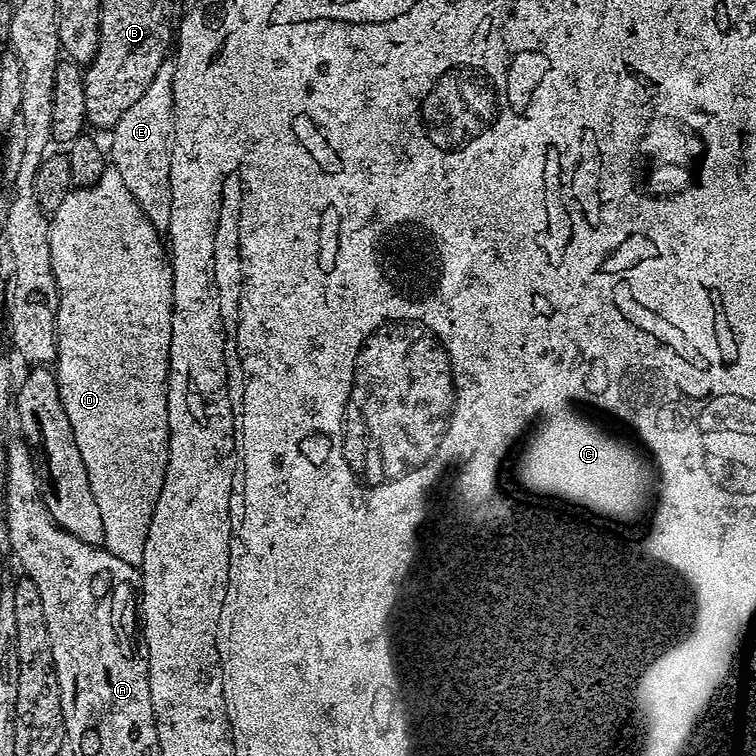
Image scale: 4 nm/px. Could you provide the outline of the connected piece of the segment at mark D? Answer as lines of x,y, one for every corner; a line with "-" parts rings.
108,166
102,178
89,188
73,187
66,198
62,198
62,206
56,208
60,217
58,228
50,232
50,254
54,278
60,287
60,309
56,323
56,358
54,371
60,387
62,406
66,410
66,418
70,418
70,426
74,430
74,442
78,442
78,454
82,454
82,462
86,462
86,474
90,478
90,490
94,490
94,502
98,502
98,511
102,513
102,530
104,531
103,547
111,556
122,558
122,562
143,565
146,554
146,538
150,530
150,522
154,514
154,506
160,497
160,491
168,474
168,351
170,350
170,334
172,333
172,262
166,251
165,241
161,233
146,218
146,214
134,202
134,194
126,190
126,182
122,182
122,174

